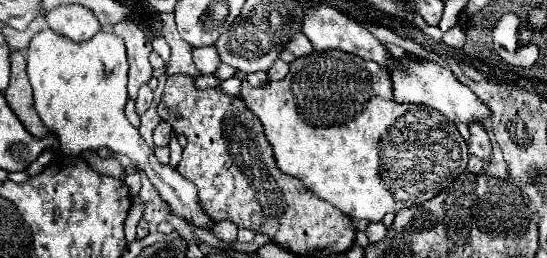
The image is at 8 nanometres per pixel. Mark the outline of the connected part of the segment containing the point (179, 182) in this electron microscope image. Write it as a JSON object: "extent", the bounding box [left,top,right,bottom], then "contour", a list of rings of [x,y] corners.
{"extent":[26,30,212,228],"contour":[[[44,30],[44,32],[36,34],[36,38],[32,38],[26,60],[28,60],[28,78],[30,78],[30,84],[34,88],[34,108],[40,114],[46,128],[58,138],[62,154],[78,156],[84,150],[100,150],[100,148],[110,148],[112,152],[126,154],[148,174],[150,182],[154,184],[154,188],[158,190],[162,200],[170,206],[170,210],[176,216],[180,216],[180,218],[184,218],[200,228],[212,226],[212,220],[198,206],[196,186],[190,180],[186,180],[184,176],[180,176],[174,168],[162,166],[154,158],[152,148],[144,142],[144,138],[138,134],[138,130],[128,122],[128,118],[124,114],[124,106],[128,100],[128,94],[126,94],[126,80],[128,80],[126,46],[114,32],[100,30],[88,42],[72,44],[70,40],[64,40],[64,36],[56,36],[52,30]]]}

